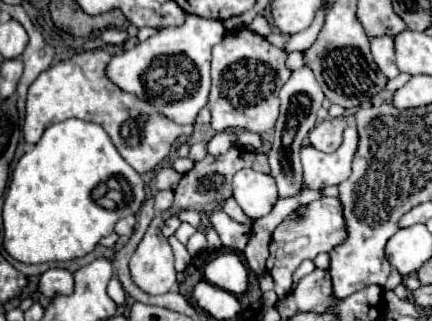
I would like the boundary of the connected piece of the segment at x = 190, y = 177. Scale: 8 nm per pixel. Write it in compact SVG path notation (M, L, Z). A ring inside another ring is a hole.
M233 148L223 156L205 156L203 160L195 162L193 170L189 170L187 174L183 174L181 182L175 188L175 204L173 204L173 212L179 210L199 210L199 212L211 212L215 210L221 202L225 202L225 198L231 196L231 178L237 170L241 168L253 168L259 170L263 174L269 174L269 160L267 160L267 152L263 150L243 150L243 148ZM219 176L223 178L223 182L219 182Z

